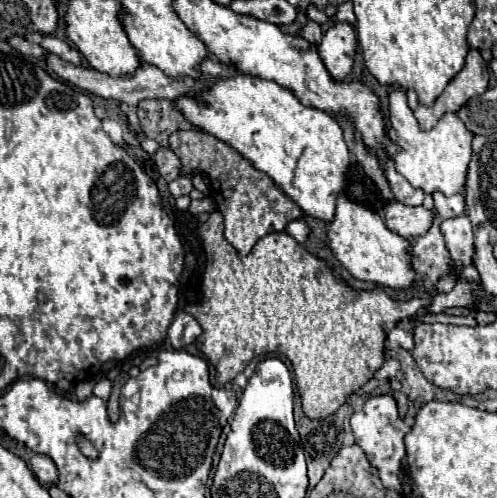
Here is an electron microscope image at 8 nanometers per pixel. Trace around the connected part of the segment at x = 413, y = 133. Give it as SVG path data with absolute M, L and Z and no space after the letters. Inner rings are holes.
M400 88L390 92L388 110L388 118L398 132L398 144L402 146L402 152L394 156L396 172L402 174L414 188L420 188L426 194L442 192L444 196L452 196L464 192L474 136L472 132L468 132L464 122L456 114L444 114L434 130L422 130L406 104L406 92Z

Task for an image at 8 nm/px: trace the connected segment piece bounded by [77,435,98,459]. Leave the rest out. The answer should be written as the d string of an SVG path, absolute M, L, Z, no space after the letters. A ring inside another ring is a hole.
M82 435L78 436L77 444L80 448L80 451L90 459L96 459L98 457L98 451L95 446L89 441L86 440Z

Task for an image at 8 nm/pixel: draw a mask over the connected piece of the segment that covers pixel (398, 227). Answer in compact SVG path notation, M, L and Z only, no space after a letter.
M388 202L382 216L392 232L412 240L428 232L428 228L432 226L434 212L424 206L406 206L400 202Z

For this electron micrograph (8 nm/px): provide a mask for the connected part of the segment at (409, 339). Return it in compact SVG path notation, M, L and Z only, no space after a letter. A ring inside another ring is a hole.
M395 327L390 331L387 338L390 341L397 341L402 348L410 352L412 352L412 350L414 349L412 327L408 329Z

